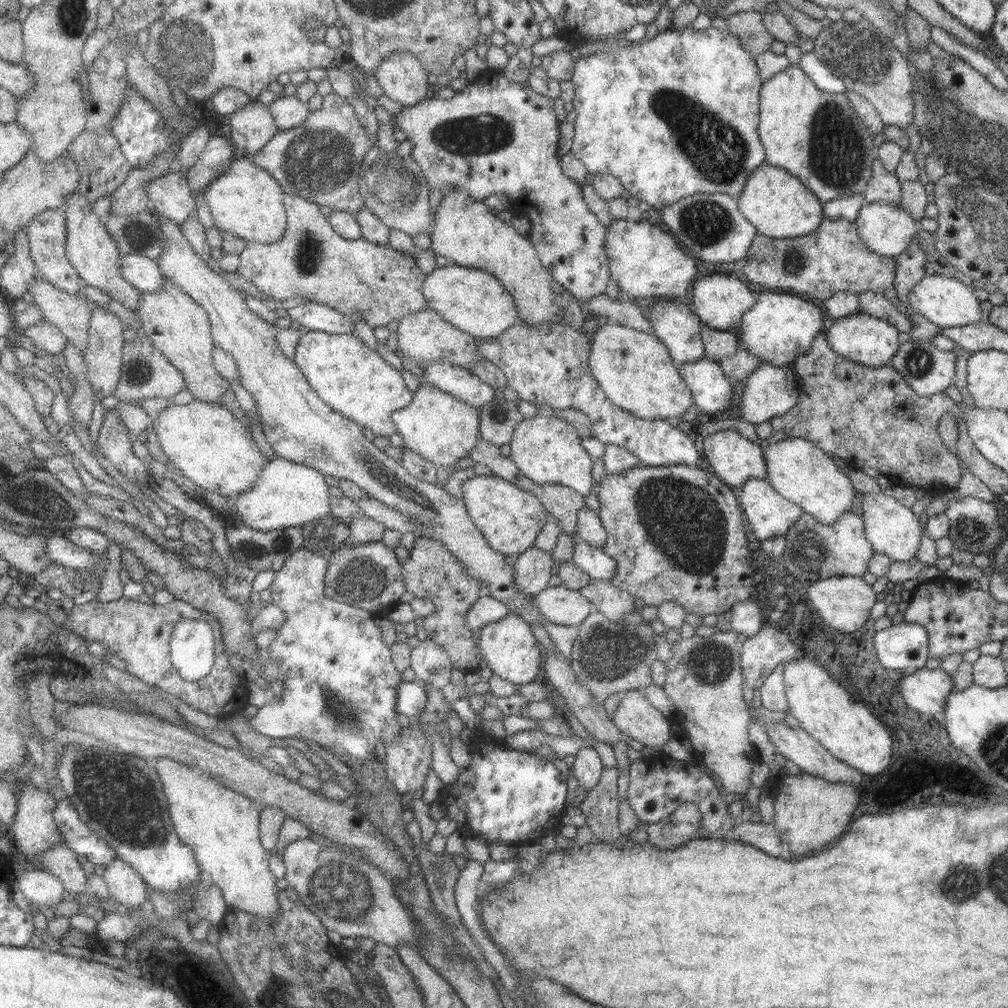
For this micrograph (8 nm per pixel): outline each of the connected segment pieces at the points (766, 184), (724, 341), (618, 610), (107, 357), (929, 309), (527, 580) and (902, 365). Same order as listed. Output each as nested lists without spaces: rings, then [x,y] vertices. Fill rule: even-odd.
[[[766,162],[750,173],[737,205],[742,216],[759,234],[770,238],[790,238],[814,232],[825,217],[823,203],[802,181],[786,169]]]
[[[704,325],[700,336],[704,344],[704,359],[718,361],[732,357],[742,348],[737,331],[718,331]]]
[[[591,580],[579,588],[579,592],[589,598],[596,610],[608,620],[615,621],[624,614],[637,612],[633,596],[628,591],[614,586],[609,580]]]
[[[95,303],[94,317],[92,318],[90,330],[90,349],[84,351],[84,356],[86,364],[90,368],[92,386],[94,386],[96,396],[100,400],[110,396],[115,397],[116,391],[118,391],[118,385],[120,385],[120,380],[124,373],[126,349],[124,332],[126,330],[126,323],[116,313],[112,313],[106,310],[105,307],[102,307],[102,305]]]
[[[927,272],[925,277],[911,289],[913,290],[909,294],[911,306],[920,313],[920,316],[928,318],[932,324],[941,329],[967,326],[985,320],[980,307],[981,300],[978,300],[970,285],[961,280]]]
[[[538,546],[520,555],[516,564],[517,588],[526,594],[539,595],[550,586],[554,576],[554,555]]]
[[[908,340],[900,344],[899,350],[890,361],[889,366],[903,376],[902,378],[908,382],[908,386],[918,396],[933,396],[944,393],[956,377],[956,354],[940,350],[933,343]]]

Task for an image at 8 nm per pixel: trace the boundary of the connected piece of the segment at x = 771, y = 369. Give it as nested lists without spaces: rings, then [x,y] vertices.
[[[763,362],[746,381],[743,395],[740,399],[740,415],[746,422],[760,424],[770,421],[774,417],[786,414],[796,403],[798,403],[798,384],[794,380],[790,366],[772,366]]]

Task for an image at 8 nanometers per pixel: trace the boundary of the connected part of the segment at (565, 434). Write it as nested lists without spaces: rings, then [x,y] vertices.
[[[541,413],[525,418],[516,429],[511,458],[516,461],[524,474],[540,484],[565,484],[575,488],[582,496],[592,493],[592,458],[580,442],[578,429],[561,414],[544,416]]]

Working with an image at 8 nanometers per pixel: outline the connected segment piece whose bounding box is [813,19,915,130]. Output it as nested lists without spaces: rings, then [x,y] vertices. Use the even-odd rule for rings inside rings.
[[[843,19],[826,26],[816,38],[813,51],[839,76],[847,90],[865,96],[880,113],[885,126],[894,125],[906,130],[914,123],[912,68],[905,55],[892,44],[892,40],[866,19],[848,24]]]

